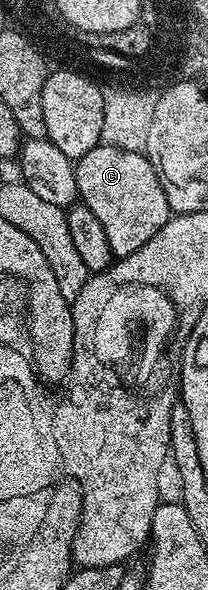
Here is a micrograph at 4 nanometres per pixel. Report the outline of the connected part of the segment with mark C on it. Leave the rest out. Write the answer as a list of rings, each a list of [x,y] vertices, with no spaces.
[[[101,142],[86,150],[75,165],[79,199],[98,217],[98,222],[102,222],[113,257],[129,256],[134,250],[142,250],[173,215],[170,202],[166,202],[166,190],[162,190],[160,175],[147,155],[131,153],[126,146],[115,148]]]

